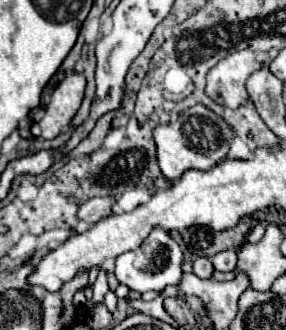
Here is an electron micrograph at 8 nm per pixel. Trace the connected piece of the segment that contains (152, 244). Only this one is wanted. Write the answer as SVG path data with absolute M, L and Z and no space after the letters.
M152 228L152 232L144 238L142 246L138 250L124 252L116 258L116 278L120 284L128 286L130 290L136 292L146 292L146 290L156 290L162 292L166 286L178 286L182 278L182 250L172 236L162 230L162 228Z

